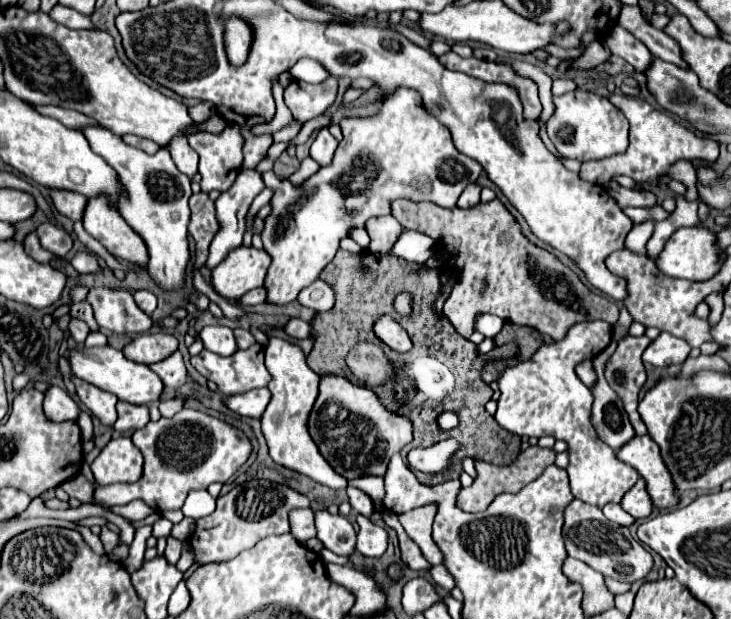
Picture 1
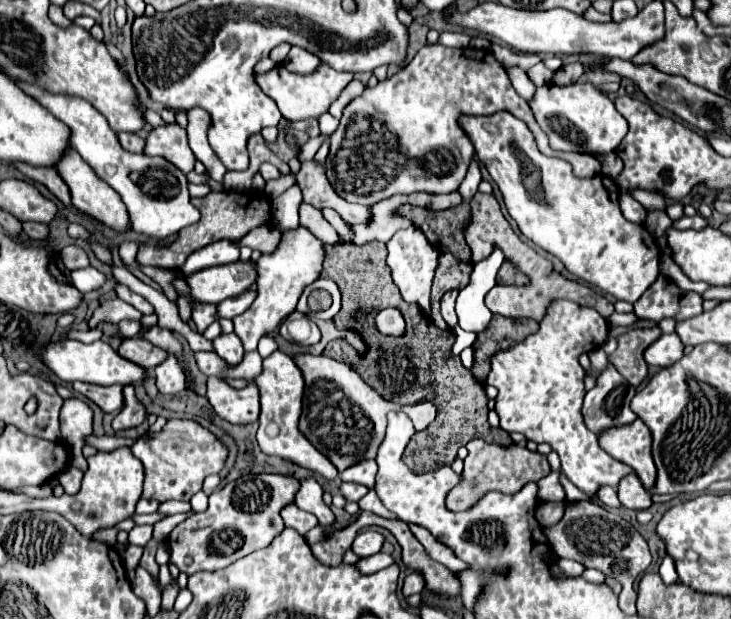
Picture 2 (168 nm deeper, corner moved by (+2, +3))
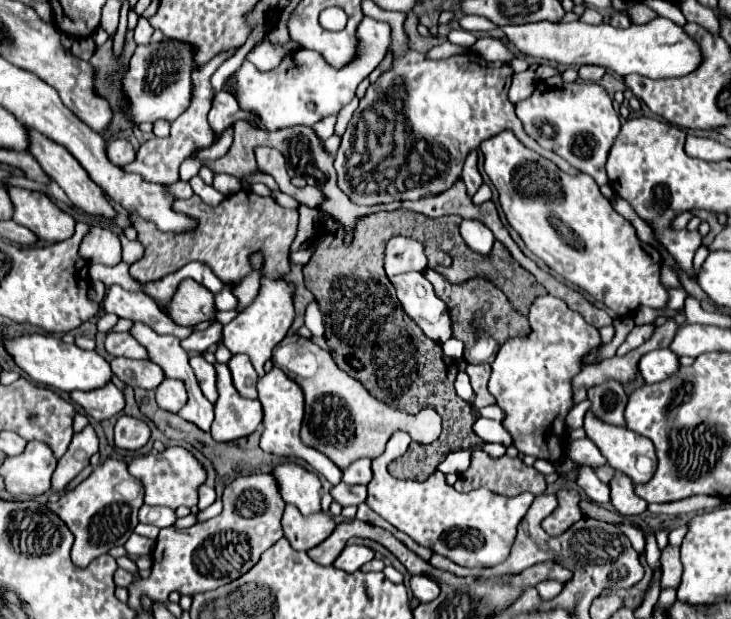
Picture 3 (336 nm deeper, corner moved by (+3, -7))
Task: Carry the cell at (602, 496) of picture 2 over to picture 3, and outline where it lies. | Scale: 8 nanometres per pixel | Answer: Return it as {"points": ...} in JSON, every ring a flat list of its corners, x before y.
{"points":[[581,466,581,468,579,468,575,482,577,482,579,488,583,488,583,492,585,492,593,502,597,502,597,504,609,502,609,486,603,484,603,482,597,478,595,470,591,470,589,466]]}

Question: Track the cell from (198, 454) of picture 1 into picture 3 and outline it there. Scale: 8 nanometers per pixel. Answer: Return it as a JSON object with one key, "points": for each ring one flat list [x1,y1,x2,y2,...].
{"points":[[171,446,161,454,149,454,139,456,129,464,129,474,137,480,141,480,145,488,145,504,161,504,167,508,177,510,179,506,195,506,197,504,197,486,205,482,205,470,195,460,193,454,189,454,185,448]]}

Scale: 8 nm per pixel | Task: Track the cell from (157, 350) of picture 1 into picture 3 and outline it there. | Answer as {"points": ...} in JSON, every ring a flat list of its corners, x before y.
{"points":[[113,358,111,370,127,386,137,386,137,388,145,388,145,390,155,390,165,378,161,366,157,366,155,362,149,362,149,360]]}

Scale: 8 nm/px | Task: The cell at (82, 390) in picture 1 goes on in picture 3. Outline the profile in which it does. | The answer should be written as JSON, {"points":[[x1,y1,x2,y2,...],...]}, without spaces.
{"points":[[107,382,105,386,97,388,97,390,89,390,89,392,75,390,75,392,71,392,71,400,77,402,91,418,95,418,99,422,115,416,125,406,123,392,111,382]]}

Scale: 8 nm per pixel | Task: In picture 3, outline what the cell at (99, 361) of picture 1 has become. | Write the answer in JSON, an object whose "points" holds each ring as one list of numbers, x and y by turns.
{"points":[[23,334,17,338,1,338,1,344,5,346,7,354,15,360,15,364,25,370,37,384,57,388,63,392,73,390,93,390,101,388,103,382,111,380,113,372,109,362,99,356,97,352,81,350,75,344,65,344,57,336,45,336,45,334]]}

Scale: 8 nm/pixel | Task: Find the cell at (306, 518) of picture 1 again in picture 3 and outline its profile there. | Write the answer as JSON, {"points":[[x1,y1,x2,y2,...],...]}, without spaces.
{"points":[[287,504,281,526,293,550,311,550,319,546,335,530,337,524,327,512,319,510,315,514,303,516,295,506]]}

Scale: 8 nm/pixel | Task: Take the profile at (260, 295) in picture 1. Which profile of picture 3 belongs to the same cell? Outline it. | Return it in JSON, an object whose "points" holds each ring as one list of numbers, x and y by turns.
{"points":[[213,322,213,326,209,326,207,330,197,330,189,338,181,340,181,346,187,352,199,352,201,354,221,338,221,330,223,330,223,326,219,322]]}

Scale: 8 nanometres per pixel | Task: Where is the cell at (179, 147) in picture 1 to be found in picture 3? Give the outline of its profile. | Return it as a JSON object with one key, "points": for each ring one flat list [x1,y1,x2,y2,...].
{"points":[[231,48,227,52,219,52,217,56,213,56,207,64,197,66,193,70,193,98,189,108,171,124,171,136,169,138,151,138,145,144,141,144,141,148,137,150,137,158,125,166,123,170,129,174,139,174,145,182,157,182,157,184,173,184,179,180,179,166,181,162,193,154,195,148,199,146,211,146,213,144,213,130,207,122,207,114,213,106,213,98,215,98,215,90,211,86,211,76,215,74,215,70,227,60,231,58,239,48]]}

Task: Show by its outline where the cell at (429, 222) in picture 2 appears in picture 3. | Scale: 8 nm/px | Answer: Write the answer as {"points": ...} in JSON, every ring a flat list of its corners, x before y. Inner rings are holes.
{"points":[[405,208,393,212,375,212,357,220,353,230,353,242,345,244,343,234,335,232,343,230,343,226,335,224,335,220,329,218,327,226,319,226,313,242,311,260,303,266,305,286,315,296,323,312,325,340,339,368,363,382,363,386,375,398,391,404,397,410,417,414,423,408,433,408,443,418,443,432,433,444,419,444,419,448,409,448,405,454,405,464,397,464,397,460,389,464,389,472,401,480,427,480,449,452,481,444,481,438,471,428,477,420,473,408,455,394,453,382,459,372,455,362,445,364,441,346,421,334,421,328,409,316,401,314,403,318,397,320,397,310,401,310,399,300,383,270,383,252,389,238,397,236,399,230,401,236,417,236,417,240,425,244,425,254,429,258,427,268,441,272,441,276,445,276,453,284,461,284,475,276,491,280,497,288,505,292,513,308,521,314,529,312,533,298,547,294,547,290,533,278,533,274,529,274,513,260,513,256,505,246,501,246,501,242,495,242,495,248,489,256,469,250,469,246,465,246,459,234,459,222,461,216,427,218],[441,254,447,254,451,262,439,264],[401,340,407,342,403,346,397,346],[347,358,361,360,363,370,355,370,347,362]]}

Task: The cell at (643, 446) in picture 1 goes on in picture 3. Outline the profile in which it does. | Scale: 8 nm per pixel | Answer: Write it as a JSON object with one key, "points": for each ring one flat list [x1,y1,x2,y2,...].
{"points":[[587,410,585,414,583,428,587,432,587,438,601,450,601,454,605,456,611,468,623,472,635,484,645,484,651,478,651,474,641,474,635,468,637,456,647,456,655,464,655,458,653,458,655,448,653,448,653,442,649,442,649,438,639,436,625,426,613,426,613,424,601,422,591,410]]}

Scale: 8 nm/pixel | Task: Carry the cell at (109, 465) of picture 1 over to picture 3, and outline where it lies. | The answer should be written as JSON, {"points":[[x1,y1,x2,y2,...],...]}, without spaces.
{"points":[[109,458,99,464,87,480,83,480,73,490,65,492,59,498,59,502,46,504,49,510,67,524,67,528,75,536,75,544,71,550,71,558,75,566,87,568,101,554,107,554,115,546,123,546,133,534,135,526,139,524,137,512,143,506,143,496,141,496,143,492,139,492,135,498,125,498,119,492,119,484,127,480,133,480,128,465,121,460]]}

